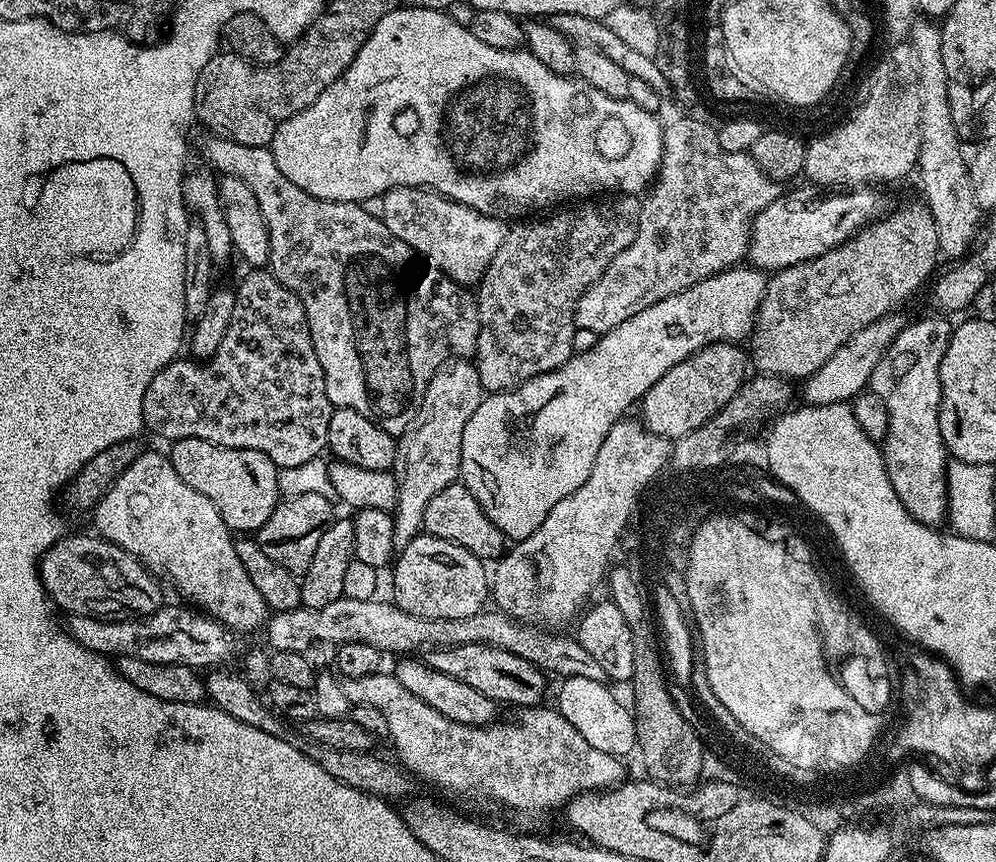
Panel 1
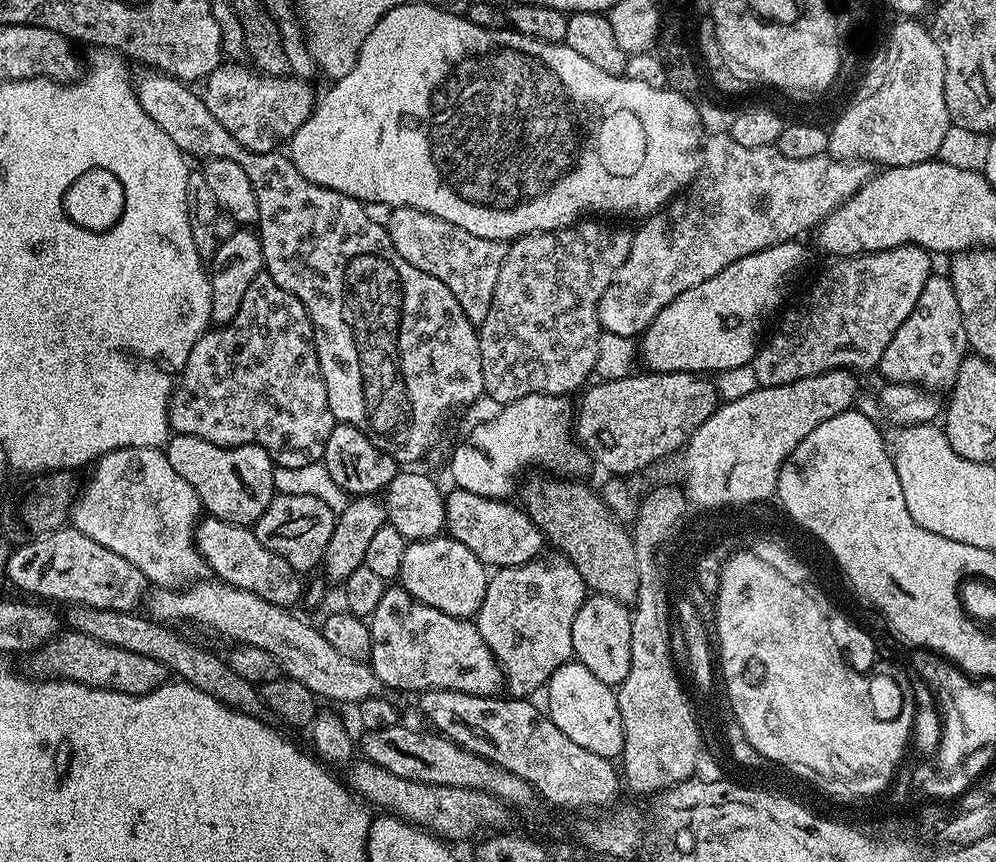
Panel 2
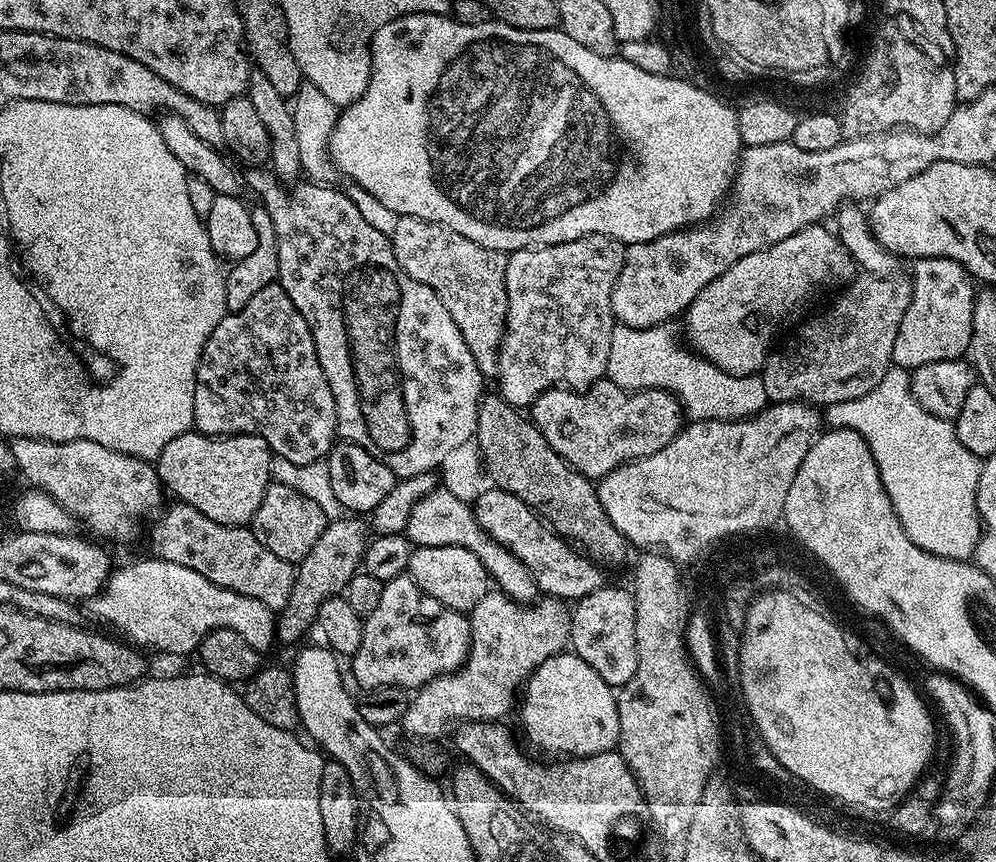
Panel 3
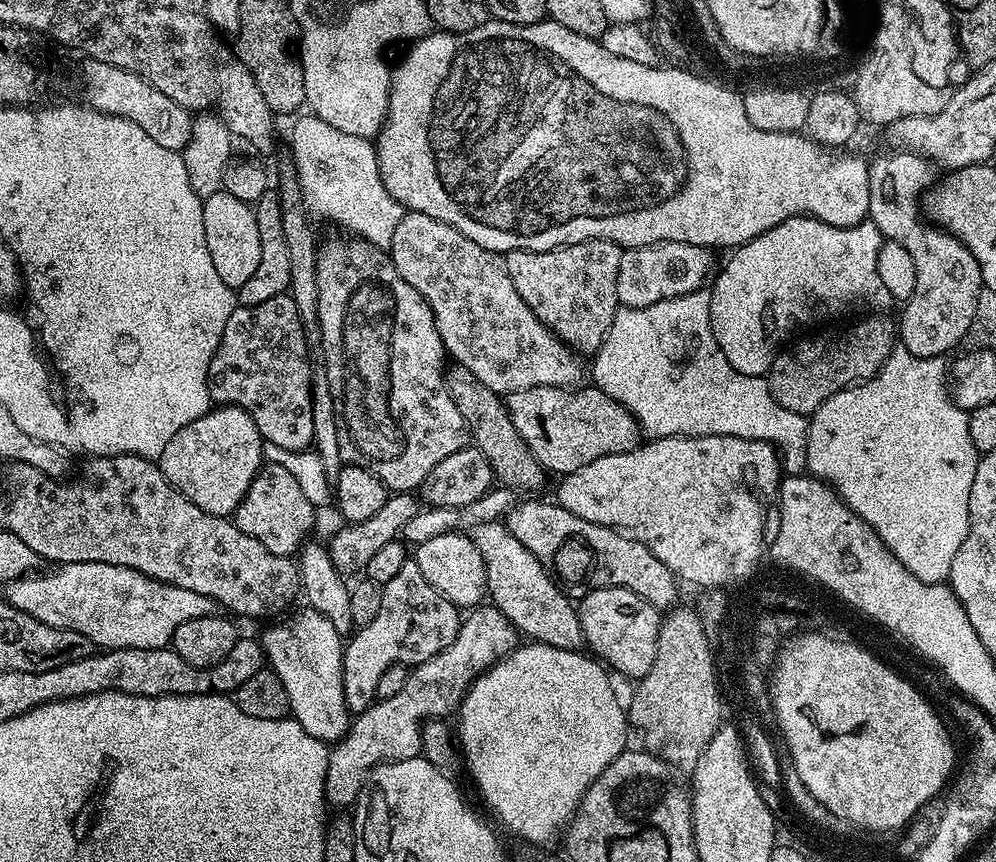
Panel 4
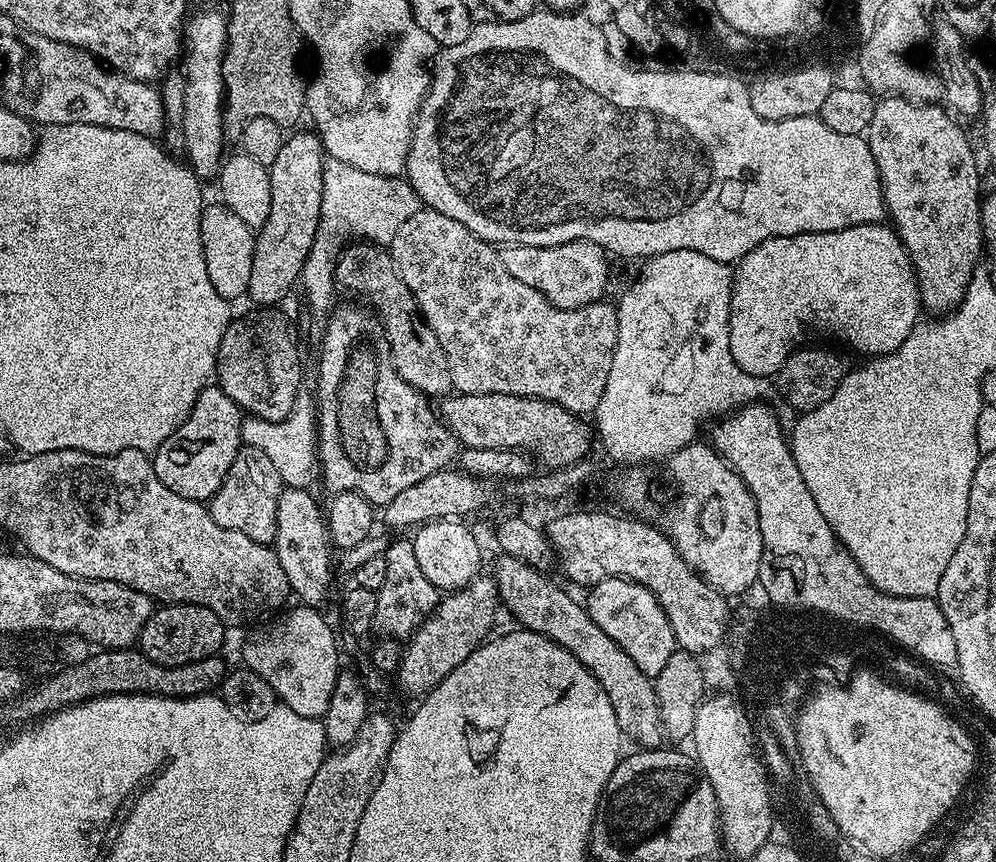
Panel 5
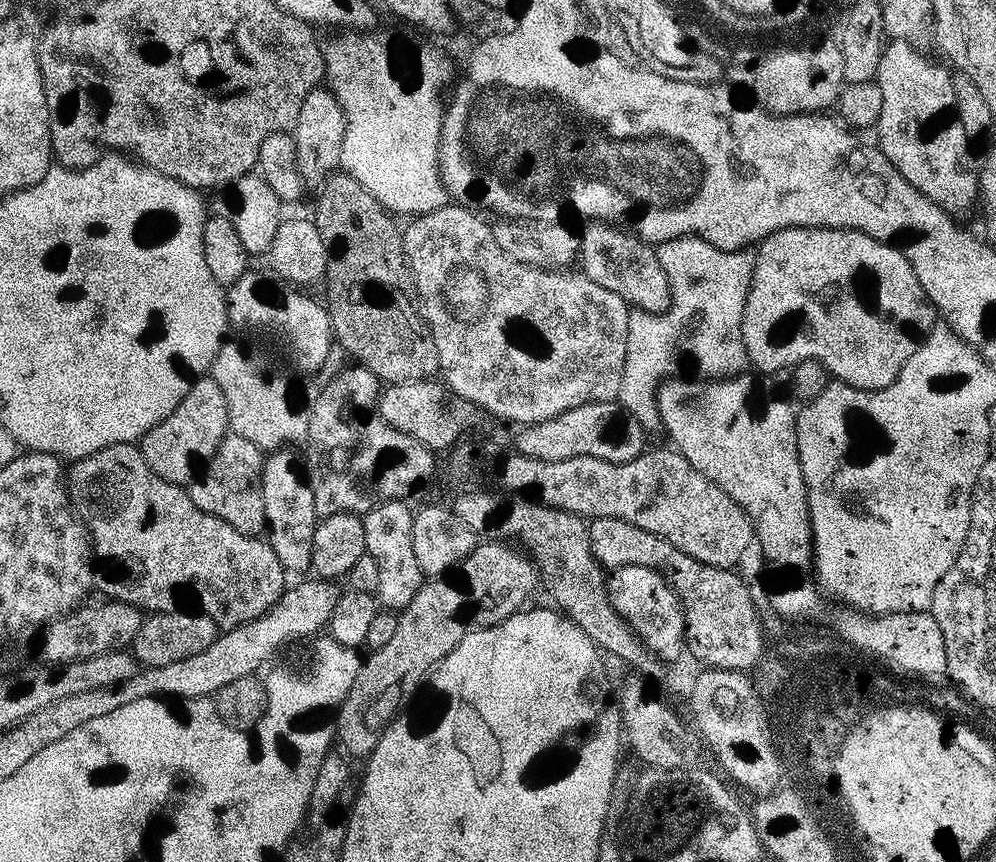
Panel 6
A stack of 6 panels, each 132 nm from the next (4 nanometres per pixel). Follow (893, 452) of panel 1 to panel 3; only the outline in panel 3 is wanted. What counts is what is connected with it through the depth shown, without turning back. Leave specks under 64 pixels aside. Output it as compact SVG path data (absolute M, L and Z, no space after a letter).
M926 256L915 261L916 276L912 280L912 297L898 338L894 338L892 363L911 370L939 360L959 360L968 351L972 333L973 277L958 262L941 256Z

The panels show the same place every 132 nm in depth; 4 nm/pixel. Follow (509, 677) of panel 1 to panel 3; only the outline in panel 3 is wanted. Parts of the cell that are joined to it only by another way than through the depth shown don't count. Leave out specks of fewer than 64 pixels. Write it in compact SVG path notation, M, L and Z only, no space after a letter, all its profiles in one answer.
M407 574L384 581L382 599L363 622L362 646L350 657L350 664L353 678L364 690L384 684L419 690L434 678L457 672L472 645L471 619L430 598Z

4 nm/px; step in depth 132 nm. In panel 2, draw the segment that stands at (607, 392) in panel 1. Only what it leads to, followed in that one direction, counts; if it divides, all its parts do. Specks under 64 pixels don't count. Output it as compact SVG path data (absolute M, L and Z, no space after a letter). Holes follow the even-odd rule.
M796 240L738 258L722 274L706 278L690 290L682 290L670 306L658 310L654 322L638 340L638 356L648 372L719 374L752 363L758 351L756 339L764 323L776 312L792 271L804 260L804 248ZM530 394L526 398L518 398L514 402L503 405L500 412L493 420L480 424L468 440L464 440L452 452L452 484L462 490L470 490L470 494L482 494L486 498L503 500L511 497L517 491L518 479L523 477L527 468L532 470L543 470L548 474L559 474L564 478L580 478L585 474L590 457L579 443L574 439L573 424L574 416L568 412L569 401L562 396L551 396L550 394Z

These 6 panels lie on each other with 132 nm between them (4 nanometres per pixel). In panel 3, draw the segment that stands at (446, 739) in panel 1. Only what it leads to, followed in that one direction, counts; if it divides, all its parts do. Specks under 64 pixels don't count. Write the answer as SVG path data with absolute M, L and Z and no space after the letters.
M151 559L128 564L125 568L117 567L104 589L87 601L86 608L102 623L117 628L121 637L141 649L157 648L176 656L195 653L206 634L223 628L242 634L242 638L261 654L277 643L276 616L271 608L262 606L262 602L254 598L246 598L246 594L226 590L210 582L210 578L202 578L198 570L178 566L169 560Z

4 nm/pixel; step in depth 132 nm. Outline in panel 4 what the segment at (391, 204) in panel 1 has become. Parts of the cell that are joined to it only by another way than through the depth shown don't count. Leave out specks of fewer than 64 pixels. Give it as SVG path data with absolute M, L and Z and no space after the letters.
M405 211L398 230L394 230L390 255L398 274L430 306L445 353L466 366L482 386L507 394L534 386L572 388L583 381L583 376L585 379L581 357L546 327L514 290L501 253L478 246L430 214Z

